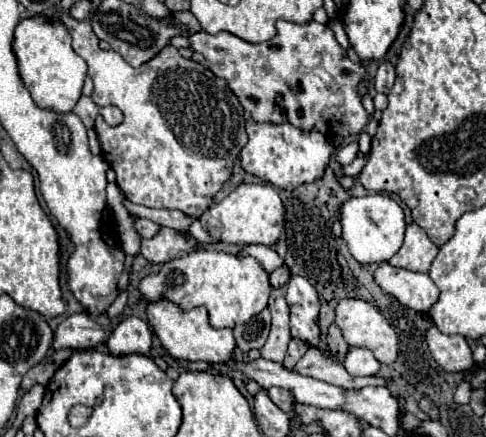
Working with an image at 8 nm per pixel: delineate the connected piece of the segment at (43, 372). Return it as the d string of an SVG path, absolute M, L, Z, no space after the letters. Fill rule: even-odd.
M48 362L36 365L36 367L33 367L32 371L28 371L28 373L24 375L24 379L22 379L22 389L28 391L28 389L34 387L36 383L40 383L40 385L48 385L50 379L52 379L52 375L56 373L56 369L58 369L56 363Z

